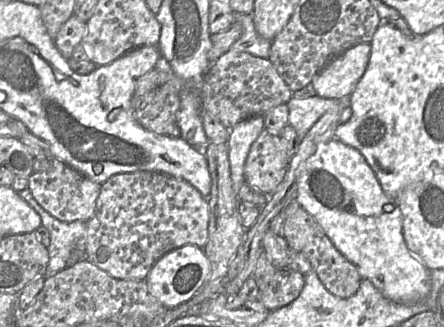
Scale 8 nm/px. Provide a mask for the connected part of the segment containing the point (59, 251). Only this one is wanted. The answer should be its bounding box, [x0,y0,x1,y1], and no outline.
[17,187,87,278]

